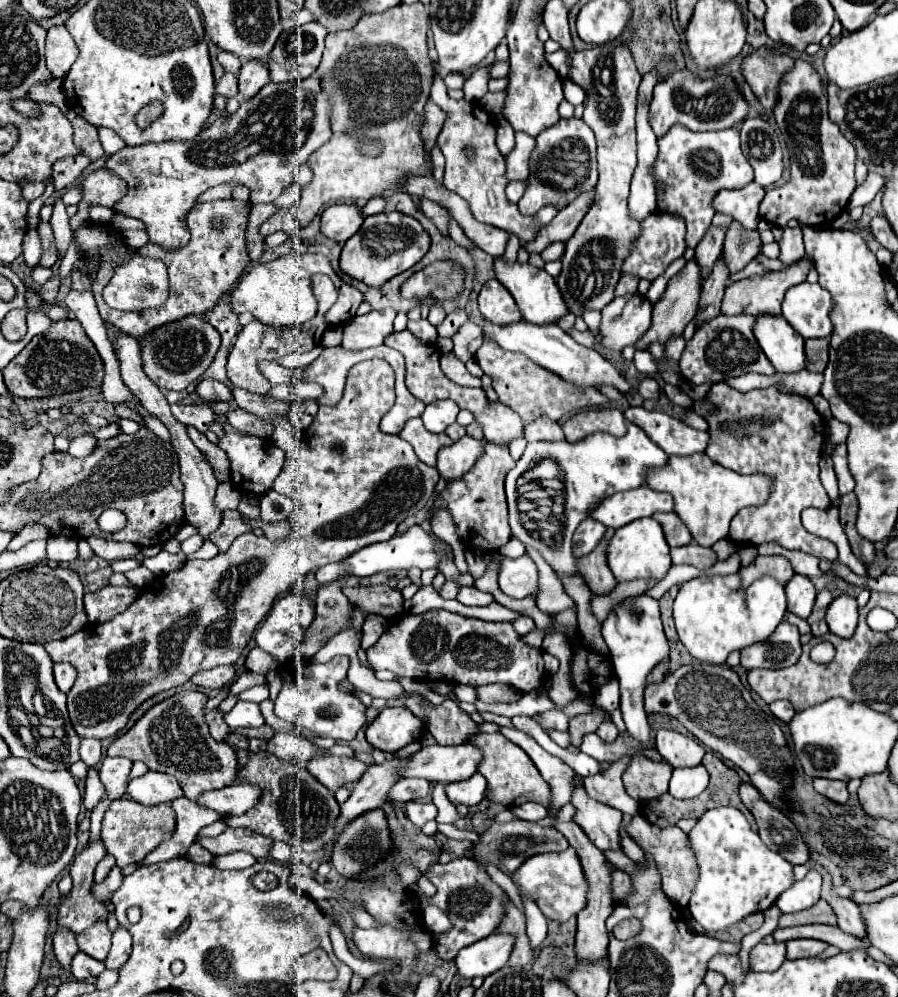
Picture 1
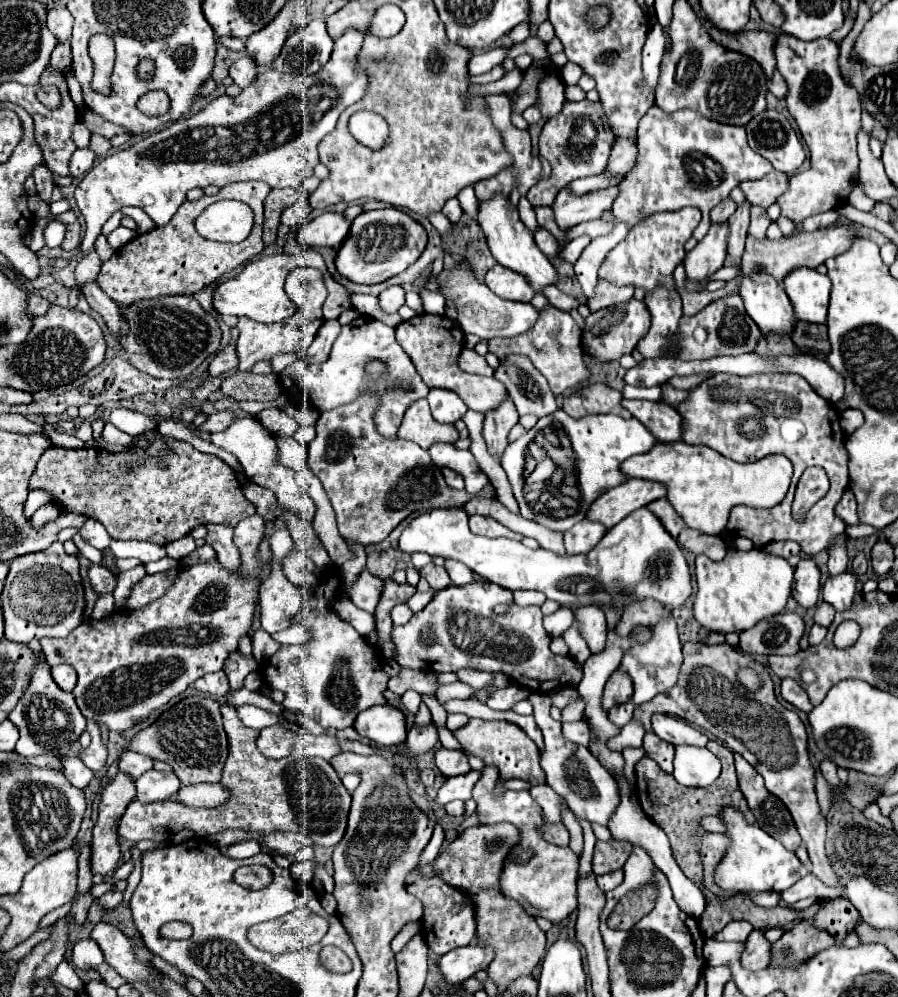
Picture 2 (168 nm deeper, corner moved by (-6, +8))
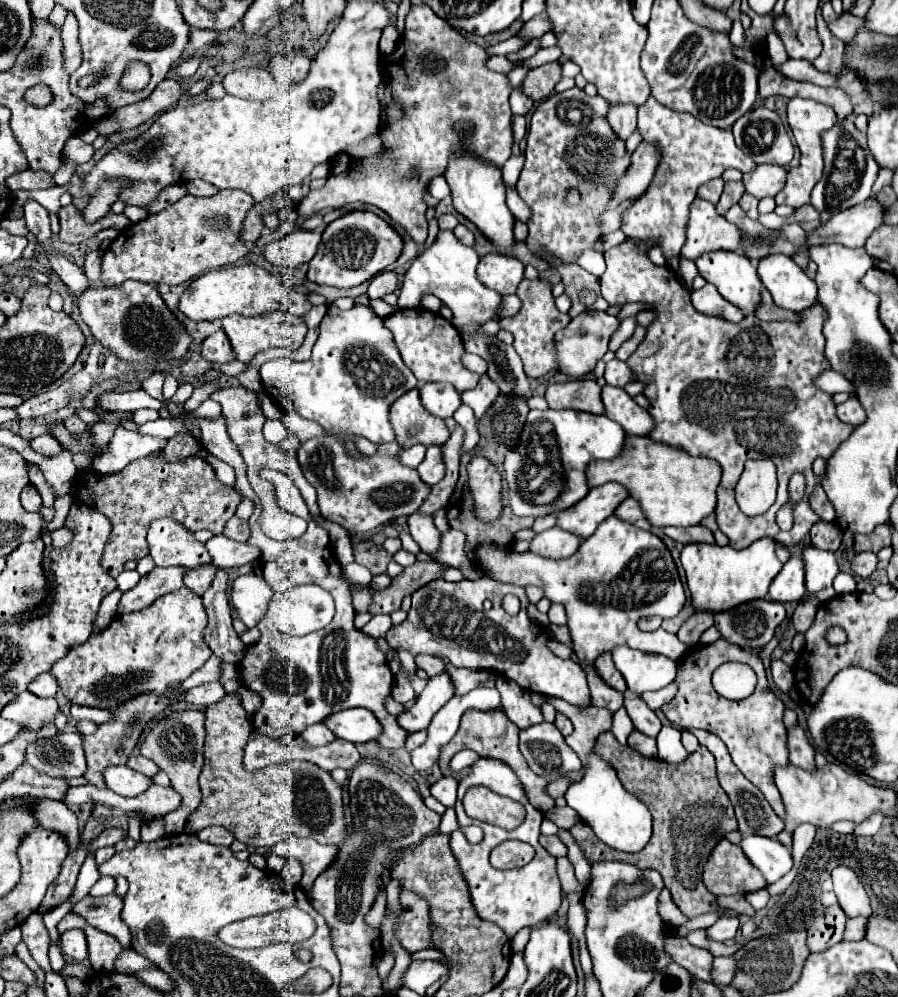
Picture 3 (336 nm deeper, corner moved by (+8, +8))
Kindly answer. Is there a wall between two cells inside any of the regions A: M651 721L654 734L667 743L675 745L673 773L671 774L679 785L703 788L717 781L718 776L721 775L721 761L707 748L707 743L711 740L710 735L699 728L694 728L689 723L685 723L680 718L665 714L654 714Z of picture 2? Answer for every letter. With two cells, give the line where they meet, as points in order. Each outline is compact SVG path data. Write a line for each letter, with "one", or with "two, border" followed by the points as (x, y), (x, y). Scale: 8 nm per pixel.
A: two, border (675, 746), (687, 744), (706, 747)

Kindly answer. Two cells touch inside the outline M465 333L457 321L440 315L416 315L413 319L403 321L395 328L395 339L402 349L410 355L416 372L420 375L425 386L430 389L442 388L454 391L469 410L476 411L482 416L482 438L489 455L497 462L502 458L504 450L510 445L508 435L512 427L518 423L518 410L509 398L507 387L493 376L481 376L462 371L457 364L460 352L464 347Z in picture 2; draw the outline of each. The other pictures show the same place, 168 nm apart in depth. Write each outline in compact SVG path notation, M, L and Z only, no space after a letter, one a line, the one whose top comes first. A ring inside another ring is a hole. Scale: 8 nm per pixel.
M416 315L413 319L403 321L395 328L395 339L402 349L410 355L416 372L425 386L430 389L442 388L454 391L469 410L482 416L494 412L509 399L507 387L493 376L481 376L462 371L457 364L460 352L464 347L465 333L457 321L440 315Z
M509 398L507 402L503 403L503 406L486 414L483 419L482 438L489 455L497 462L501 460L504 450L510 445L508 435L510 435L512 427L518 423L518 418L518 410Z

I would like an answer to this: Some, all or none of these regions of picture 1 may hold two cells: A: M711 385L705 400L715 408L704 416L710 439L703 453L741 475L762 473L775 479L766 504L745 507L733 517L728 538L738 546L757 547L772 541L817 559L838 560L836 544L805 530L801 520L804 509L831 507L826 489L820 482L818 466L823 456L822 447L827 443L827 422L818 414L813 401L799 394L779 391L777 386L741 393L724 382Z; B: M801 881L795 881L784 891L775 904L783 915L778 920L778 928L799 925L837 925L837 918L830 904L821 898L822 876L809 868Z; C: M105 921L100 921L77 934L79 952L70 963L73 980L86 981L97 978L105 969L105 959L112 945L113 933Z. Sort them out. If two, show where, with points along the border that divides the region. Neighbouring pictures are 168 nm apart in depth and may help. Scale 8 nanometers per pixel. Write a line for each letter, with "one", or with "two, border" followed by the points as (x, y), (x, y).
A: one
B: two, border (821, 898), (807, 908), (783, 914)
C: two, border (79, 951), (81, 950), (103, 962)

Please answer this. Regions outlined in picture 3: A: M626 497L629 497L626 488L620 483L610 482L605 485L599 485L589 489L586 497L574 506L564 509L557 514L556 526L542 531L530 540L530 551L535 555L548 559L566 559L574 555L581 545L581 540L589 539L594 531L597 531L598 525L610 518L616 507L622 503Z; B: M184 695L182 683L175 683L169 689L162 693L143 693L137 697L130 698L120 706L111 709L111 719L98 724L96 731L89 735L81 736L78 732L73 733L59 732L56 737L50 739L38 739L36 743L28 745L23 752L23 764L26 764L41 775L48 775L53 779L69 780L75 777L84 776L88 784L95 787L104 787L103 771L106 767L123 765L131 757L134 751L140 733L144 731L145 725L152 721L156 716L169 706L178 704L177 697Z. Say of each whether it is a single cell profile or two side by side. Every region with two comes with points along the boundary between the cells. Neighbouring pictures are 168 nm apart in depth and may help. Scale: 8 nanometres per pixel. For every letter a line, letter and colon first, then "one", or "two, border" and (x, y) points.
A: two, border (556, 526), (568, 530), (580, 540)
B: two, border (82, 736), (82, 747), (86, 763), (83, 775)

